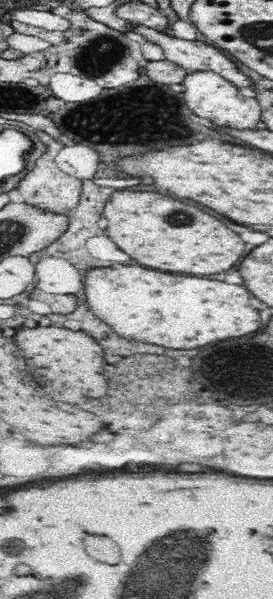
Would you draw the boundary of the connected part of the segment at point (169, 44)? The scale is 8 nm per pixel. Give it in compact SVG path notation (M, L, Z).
M133 25L131 31L144 37L145 41L156 43L160 46L165 59L183 67L187 72L214 71L224 79L231 80L237 88L252 88L252 79L245 75L236 64L218 48L205 42L184 40L170 36L155 28Z

